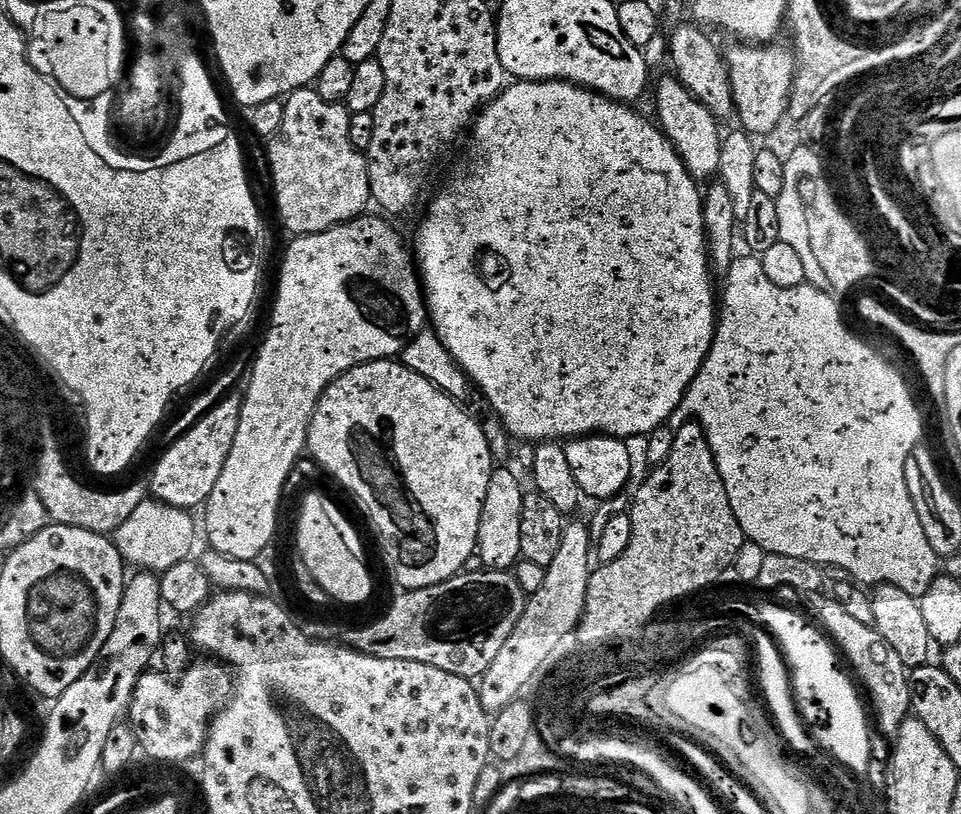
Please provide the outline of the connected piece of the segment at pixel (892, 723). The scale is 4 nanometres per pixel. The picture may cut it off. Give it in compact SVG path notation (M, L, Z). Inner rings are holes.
M813 595L810 600L813 614L820 619L816 619L819 627L831 637L835 647L844 656L848 655L853 670L860 675L858 680L870 701L875 727L880 727L888 738L895 738L900 733L900 727L905 720L909 719L912 712L912 682L909 669L905 668L902 658L898 658L894 650L890 650L882 634L878 634L867 619L859 620L850 609L843 608L838 601L831 600L830 597L824 595ZM870 699L872 699L872 704ZM874 711L876 711L876 716Z

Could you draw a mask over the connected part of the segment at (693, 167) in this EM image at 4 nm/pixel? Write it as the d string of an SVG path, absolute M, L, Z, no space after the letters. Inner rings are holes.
M669 78L656 92L656 112L660 115L659 127L671 140L677 154L684 159L688 173L700 182L715 177L720 171L722 131L720 132L721 125L712 115L712 111L698 97L693 96L692 91L685 88L679 80Z

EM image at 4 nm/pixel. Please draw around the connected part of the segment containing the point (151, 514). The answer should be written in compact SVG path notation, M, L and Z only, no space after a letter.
M146 498L118 526L114 534L114 543L123 558L125 565L136 567L148 574L163 574L171 567L187 561L193 554L192 547L196 544L198 524L192 521L193 513L183 508L175 508L155 498Z

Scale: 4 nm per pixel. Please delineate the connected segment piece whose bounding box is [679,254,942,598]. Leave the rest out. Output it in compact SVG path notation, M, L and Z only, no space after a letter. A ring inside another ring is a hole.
M737 255L726 274L726 280L728 285L725 286L724 296L722 292L722 299L718 304L716 337L710 346L706 362L702 362L694 382L690 382L688 392L682 398L679 415L695 418L704 427L710 450L716 459L718 474L722 474L722 482L726 486L726 498L730 498L730 510L734 510L734 518L738 518L738 526L742 526L745 537L757 543L764 553L805 559L806 562L819 566L829 564L832 568L841 568L860 584L889 584L898 586L898 590L906 590L906 594L911 596L925 596L936 577L941 575L942 560L936 556L926 538L906 482L906 460L916 448L921 447L924 420L916 409L916 400L912 397L907 382L900 377L901 369L881 363L877 359L877 353L874 354L864 344L858 343L860 336L844 325L844 316L836 305L837 297L833 293L823 293L808 283L792 289L776 286L766 276L759 255Z

